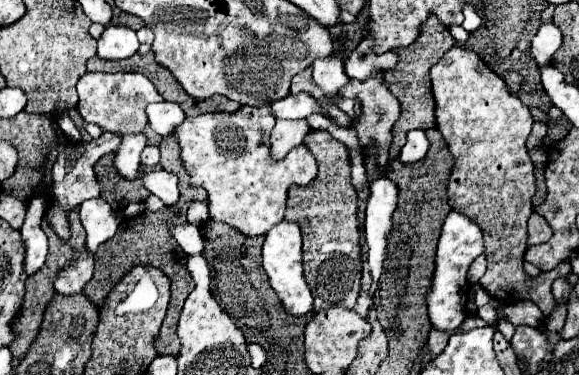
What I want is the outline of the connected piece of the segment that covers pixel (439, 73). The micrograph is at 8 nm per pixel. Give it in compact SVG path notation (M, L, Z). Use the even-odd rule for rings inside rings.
M464 45L450 47L442 55L440 63L436 63L430 69L430 77L432 77L432 95L436 99L436 127L440 129L442 137L450 147L450 153L454 155L454 171L448 183L450 205L454 211L478 223L478 227L484 233L484 247L486 247L484 255L488 259L488 269L480 279L482 287L500 303L502 299L506 305L518 303L518 299L534 301L544 315L550 315L550 311L556 307L556 301L552 301L552 281L560 277L558 269L540 273L538 277L530 277L522 269L524 253L528 249L526 221L532 213L532 197L536 193L534 165L528 157L526 147L526 139L534 123L530 109L508 91L506 83L490 67L486 67L486 63L482 63L482 57L478 57L478 53L474 53Z

